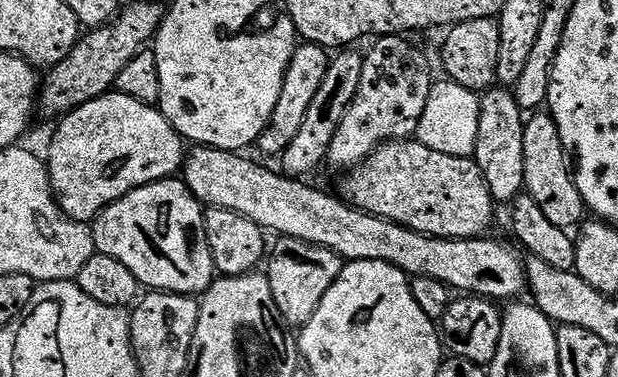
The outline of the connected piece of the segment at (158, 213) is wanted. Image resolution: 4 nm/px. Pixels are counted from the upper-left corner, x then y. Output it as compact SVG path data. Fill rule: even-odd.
M160 177L154 183L132 187L126 195L108 203L93 220L98 254L121 261L140 284L159 293L195 297L207 290L216 274L208 248L191 248L189 231L202 228L204 206L179 177Z

